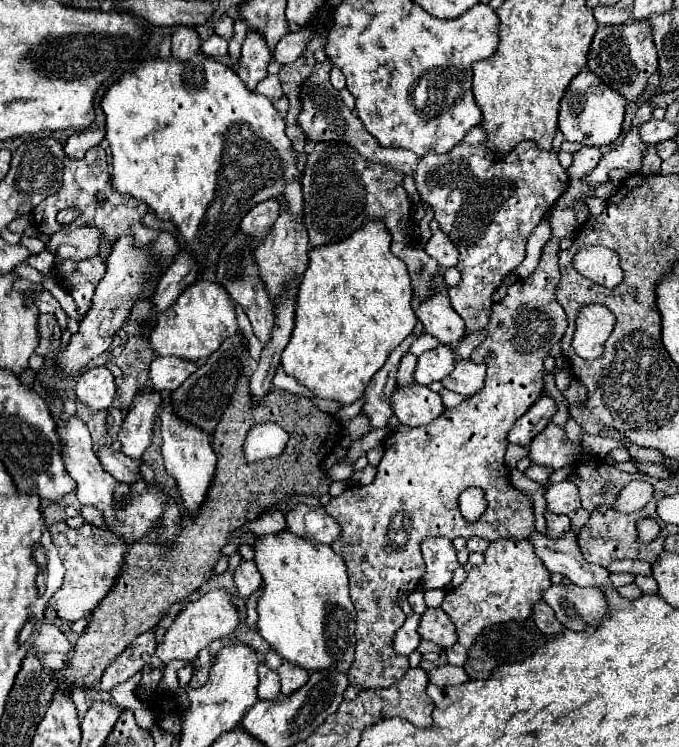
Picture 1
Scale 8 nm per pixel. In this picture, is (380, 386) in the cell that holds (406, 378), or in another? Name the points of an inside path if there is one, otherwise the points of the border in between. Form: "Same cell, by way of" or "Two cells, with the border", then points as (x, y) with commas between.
Two cells, with the border (397, 386), (396, 376), (401, 359), (406, 355), (406, 352), (409, 351)

